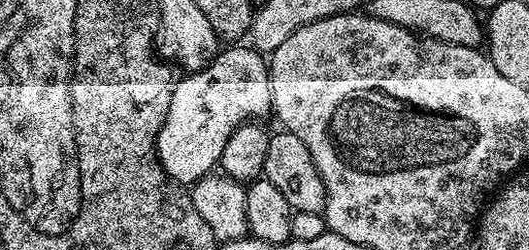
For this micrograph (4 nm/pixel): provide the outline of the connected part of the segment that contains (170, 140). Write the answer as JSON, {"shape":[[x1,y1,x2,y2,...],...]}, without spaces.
{"shape":[[247,44,228,46,228,50,220,49,205,68,184,73,173,88,169,116,155,137,155,151,163,171,177,183,194,184,212,173,237,127,272,113,268,59]]}

